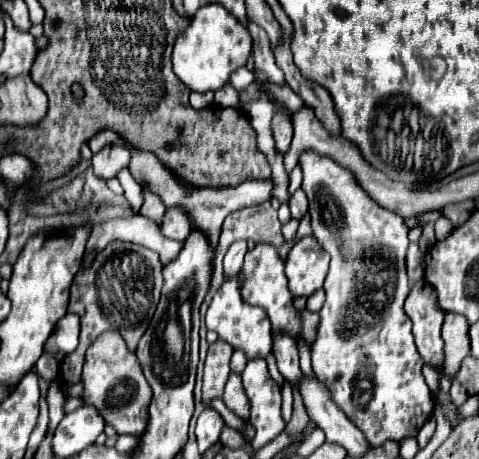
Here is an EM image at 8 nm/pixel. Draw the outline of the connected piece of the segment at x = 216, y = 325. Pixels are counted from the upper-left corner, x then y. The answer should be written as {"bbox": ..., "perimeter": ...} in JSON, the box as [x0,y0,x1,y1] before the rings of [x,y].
{"bbox":[206,272,272,358],"perimeter":[[[240,272],[232,278],[228,278],[220,290],[214,294],[212,298],[212,304],[208,308],[208,314],[206,314],[206,326],[208,330],[214,330],[218,332],[218,336],[222,340],[226,340],[232,348],[240,348],[246,352],[248,358],[266,358],[272,350],[272,336],[270,336],[270,320],[268,320],[268,314],[264,312],[264,308],[260,306],[250,306],[242,300],[242,276]]]}

